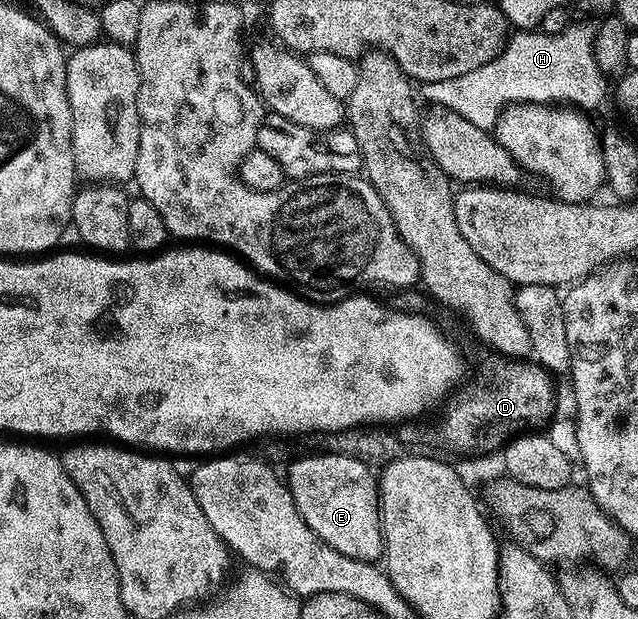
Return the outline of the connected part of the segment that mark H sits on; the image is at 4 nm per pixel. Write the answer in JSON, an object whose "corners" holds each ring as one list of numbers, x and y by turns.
{"corners":[[575,21,556,35,544,35,538,29,516,30,496,59,481,65,481,69,473,69,473,73,461,77,422,84,421,91,425,98,432,99,432,104,449,109,484,129,494,128,499,112,508,103,559,103,563,95,571,101,584,99,587,103,606,95,608,98,608,80,597,69,593,53,595,28,594,22]]}

